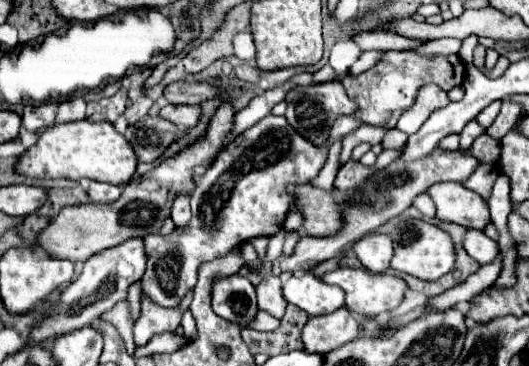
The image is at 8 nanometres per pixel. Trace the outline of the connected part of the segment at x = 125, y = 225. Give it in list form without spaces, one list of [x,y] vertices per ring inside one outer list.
[[[223,100],[223,106],[217,110],[213,116],[207,136],[177,154],[171,160],[165,160],[159,168],[147,172],[141,178],[131,180],[125,188],[119,200],[111,204],[79,204],[79,206],[65,206],[53,220],[51,224],[39,234],[37,244],[53,256],[53,258],[65,258],[71,262],[85,262],[93,254],[113,248],[129,238],[145,238],[149,234],[159,234],[163,220],[171,216],[171,206],[175,196],[179,194],[189,194],[195,188],[195,182],[191,180],[191,174],[202,175],[205,173],[209,160],[213,160],[213,154],[219,152],[223,138],[233,126],[233,110],[227,100]]]

